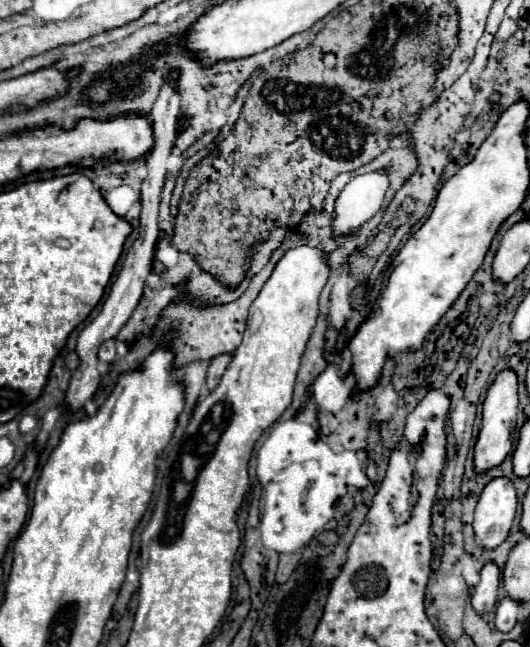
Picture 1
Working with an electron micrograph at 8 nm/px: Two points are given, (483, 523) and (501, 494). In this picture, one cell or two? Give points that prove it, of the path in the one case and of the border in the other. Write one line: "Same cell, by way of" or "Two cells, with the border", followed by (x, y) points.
Same cell, by way of (493, 517)

